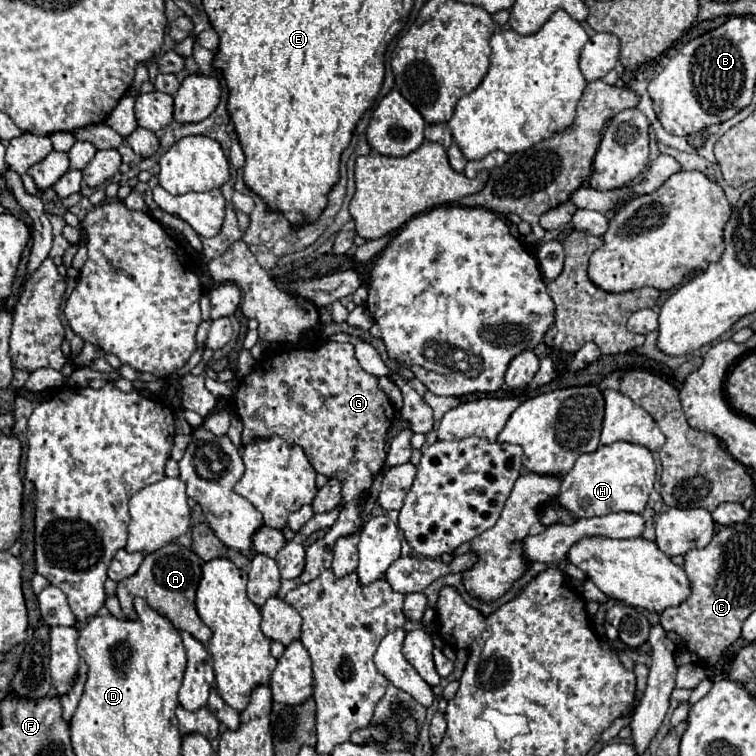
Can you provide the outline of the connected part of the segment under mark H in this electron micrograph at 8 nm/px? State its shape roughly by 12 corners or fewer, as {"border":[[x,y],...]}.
{"border":[[634,443],[584,453],[558,503],[576,517],[642,513],[656,481]]}

